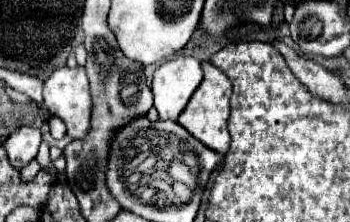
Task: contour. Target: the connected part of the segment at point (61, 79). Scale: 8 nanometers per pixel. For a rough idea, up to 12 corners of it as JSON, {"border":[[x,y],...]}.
{"border":[[82,66],[58,68],[44,82],[46,108],[72,140],[90,126]]}

